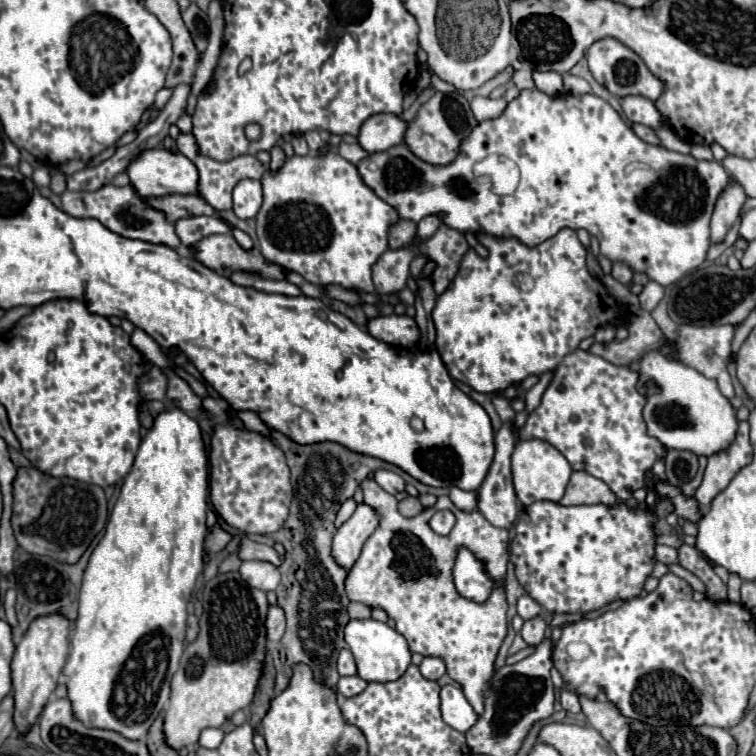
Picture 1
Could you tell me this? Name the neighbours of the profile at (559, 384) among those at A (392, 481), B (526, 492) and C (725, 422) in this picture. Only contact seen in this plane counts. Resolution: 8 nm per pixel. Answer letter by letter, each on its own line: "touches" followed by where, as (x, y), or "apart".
A: apart
B: touches (554, 448)
C: touches (646, 403)

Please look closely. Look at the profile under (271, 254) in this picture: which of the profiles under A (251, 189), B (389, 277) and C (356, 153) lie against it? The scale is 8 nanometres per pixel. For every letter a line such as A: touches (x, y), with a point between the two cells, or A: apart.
A: touches (262, 199)
B: touches (370, 270)
C: touches (342, 156)

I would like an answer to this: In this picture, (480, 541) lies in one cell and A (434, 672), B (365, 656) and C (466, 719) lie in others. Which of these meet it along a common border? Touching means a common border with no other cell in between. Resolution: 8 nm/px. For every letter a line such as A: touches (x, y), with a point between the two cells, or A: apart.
A: touches (438, 658)
B: touches (404, 638)
C: touches (466, 697)

